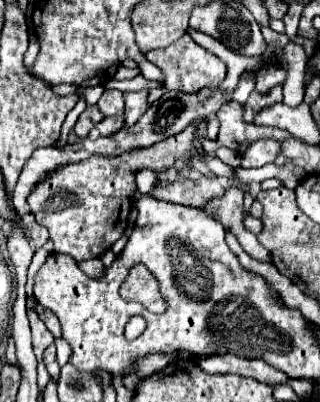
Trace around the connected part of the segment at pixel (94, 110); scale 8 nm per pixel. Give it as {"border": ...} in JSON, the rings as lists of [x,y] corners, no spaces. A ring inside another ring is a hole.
{"border":[[[96,105],[86,107],[86,111],[78,117],[78,121],[76,121],[76,125],[74,125],[74,133],[76,133],[80,139],[88,137],[90,129],[92,129],[98,121],[102,121],[102,119],[104,119],[104,115],[100,113],[100,109],[98,109]]]}

